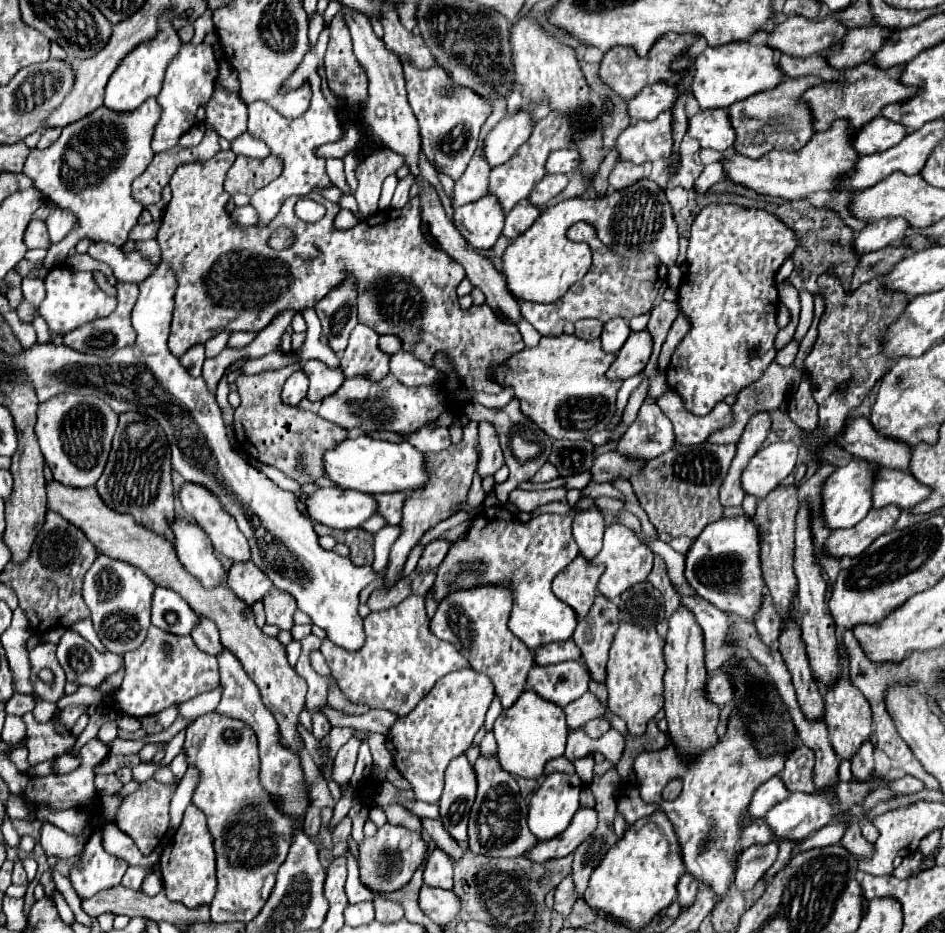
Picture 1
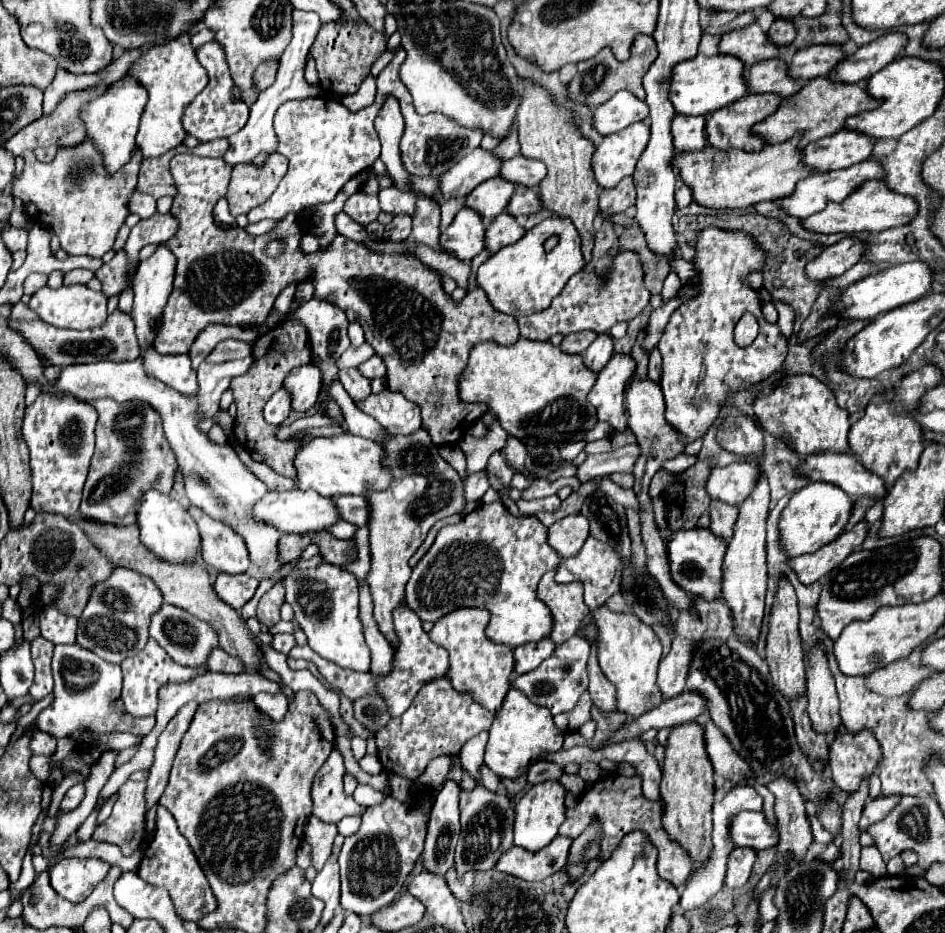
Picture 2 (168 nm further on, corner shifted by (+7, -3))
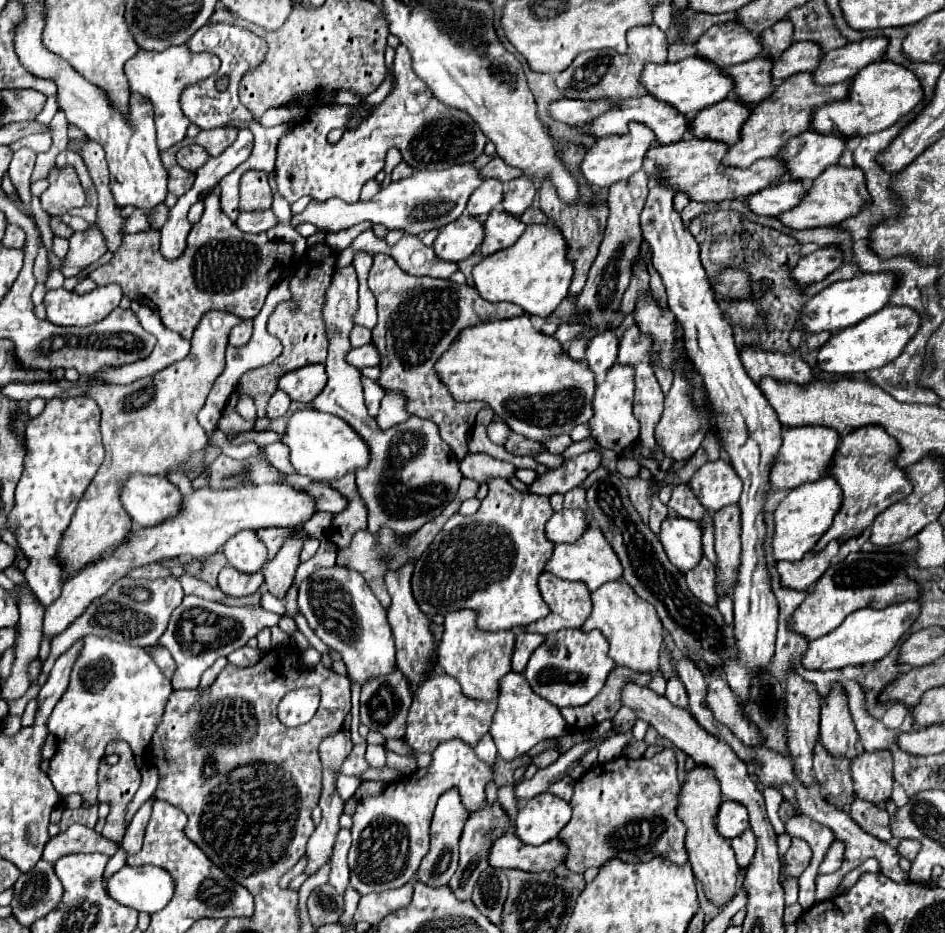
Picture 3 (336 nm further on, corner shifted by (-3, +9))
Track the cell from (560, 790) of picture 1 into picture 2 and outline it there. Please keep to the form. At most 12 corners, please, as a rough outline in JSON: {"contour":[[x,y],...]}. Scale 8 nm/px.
{"contour":[[541,782],[515,804],[515,846],[545,848],[565,820],[565,788]]}

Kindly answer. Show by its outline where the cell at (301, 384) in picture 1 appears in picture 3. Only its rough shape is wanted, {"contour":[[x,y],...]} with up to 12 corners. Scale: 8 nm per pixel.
{"contour":[[277,390],[267,406],[269,418],[283,416],[291,406],[291,398]]}

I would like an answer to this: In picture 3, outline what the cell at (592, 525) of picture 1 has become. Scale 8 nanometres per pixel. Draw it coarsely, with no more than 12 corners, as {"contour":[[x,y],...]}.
{"contour":[[559,510],[545,528],[553,544],[573,544],[587,530],[583,510]]}

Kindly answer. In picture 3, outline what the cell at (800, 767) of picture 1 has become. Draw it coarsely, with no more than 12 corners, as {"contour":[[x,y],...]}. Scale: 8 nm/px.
{"contour":[[793,838],[785,854],[787,874],[799,878],[809,866],[811,848]]}

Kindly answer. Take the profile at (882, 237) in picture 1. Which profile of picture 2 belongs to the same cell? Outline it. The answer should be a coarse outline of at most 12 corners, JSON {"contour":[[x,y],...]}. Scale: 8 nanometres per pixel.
{"contour":[[857,238],[823,248],[807,264],[815,282],[841,276],[861,260]]}

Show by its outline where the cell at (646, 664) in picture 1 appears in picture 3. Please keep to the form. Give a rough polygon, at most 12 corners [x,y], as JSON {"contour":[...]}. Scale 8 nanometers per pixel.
{"contour":[[623,582],[591,594],[581,626],[599,628],[609,654],[633,672],[659,670],[663,624],[657,610]]}

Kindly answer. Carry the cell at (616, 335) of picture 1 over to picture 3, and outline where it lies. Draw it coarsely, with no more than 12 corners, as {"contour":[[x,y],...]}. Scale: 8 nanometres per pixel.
{"contour":[[601,332],[589,342],[585,360],[595,376],[617,362],[615,332]]}

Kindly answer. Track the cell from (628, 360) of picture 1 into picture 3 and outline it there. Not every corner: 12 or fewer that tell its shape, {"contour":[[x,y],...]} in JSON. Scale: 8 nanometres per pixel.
{"contour":[[615,362],[593,398],[591,436],[623,452],[639,436],[633,374]]}

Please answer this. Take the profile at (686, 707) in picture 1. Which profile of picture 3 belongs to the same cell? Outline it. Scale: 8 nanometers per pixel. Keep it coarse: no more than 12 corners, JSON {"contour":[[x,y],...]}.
{"contour":[[707,766],[687,770],[677,816],[705,896],[735,894],[737,862],[717,830],[721,788]]}

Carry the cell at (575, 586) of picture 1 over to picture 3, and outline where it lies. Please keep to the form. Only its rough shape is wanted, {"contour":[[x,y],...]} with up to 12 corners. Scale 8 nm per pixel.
{"contour":[[549,572],[539,590],[551,612],[525,630],[581,628],[591,614],[585,582]]}

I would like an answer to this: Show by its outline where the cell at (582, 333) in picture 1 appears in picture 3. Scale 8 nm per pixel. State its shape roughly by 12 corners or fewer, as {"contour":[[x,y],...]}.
{"contour":[[573,338],[567,348],[573,360],[583,360],[587,342],[585,338]]}

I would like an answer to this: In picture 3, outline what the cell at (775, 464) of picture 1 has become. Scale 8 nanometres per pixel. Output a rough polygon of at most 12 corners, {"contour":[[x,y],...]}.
{"contour":[[731,462],[701,466],[689,486],[709,512],[737,504],[743,488]]}

